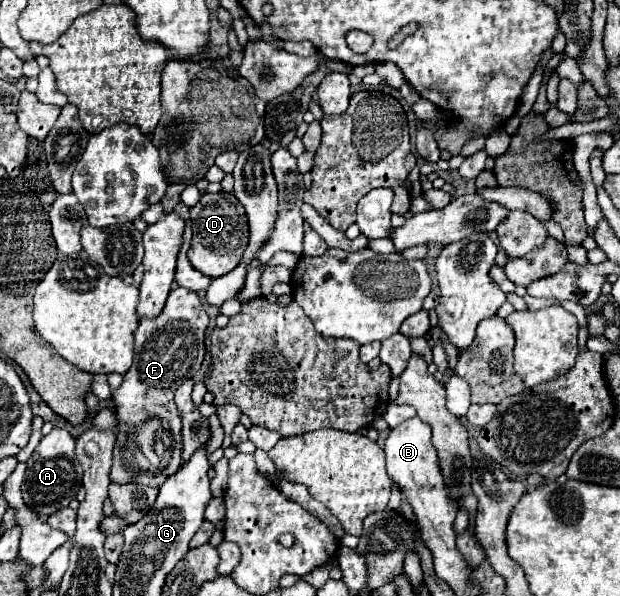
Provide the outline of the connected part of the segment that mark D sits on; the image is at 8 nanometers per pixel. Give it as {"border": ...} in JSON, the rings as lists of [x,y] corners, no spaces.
{"border":[[[207,193],[199,199],[195,207],[191,207],[191,227],[193,239],[187,251],[191,265],[205,273],[207,277],[221,277],[233,271],[241,263],[241,253],[247,245],[247,215],[243,205],[233,197],[233,193]]]}

